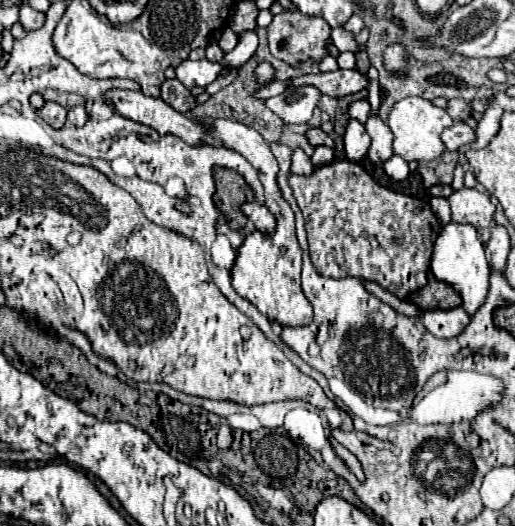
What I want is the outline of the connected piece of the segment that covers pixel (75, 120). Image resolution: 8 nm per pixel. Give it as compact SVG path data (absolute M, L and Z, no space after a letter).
M76 105L68 111L68 123L72 123L74 127L82 127L82 125L86 125L86 121L88 121L88 113L86 113L84 105Z

